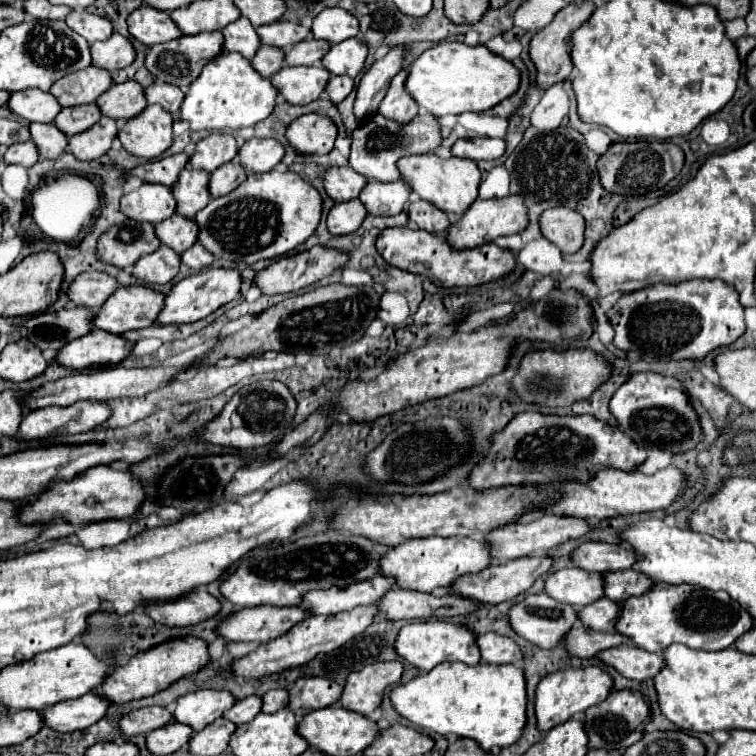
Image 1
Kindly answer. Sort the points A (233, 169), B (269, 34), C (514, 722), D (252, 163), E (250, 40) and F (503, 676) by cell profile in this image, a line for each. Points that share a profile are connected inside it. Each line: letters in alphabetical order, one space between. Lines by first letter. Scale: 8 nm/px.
A
B
C F
D
E

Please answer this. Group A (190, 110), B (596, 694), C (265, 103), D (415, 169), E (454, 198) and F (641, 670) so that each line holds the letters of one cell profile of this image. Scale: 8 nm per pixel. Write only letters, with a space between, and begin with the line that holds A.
A C
B
D E
F

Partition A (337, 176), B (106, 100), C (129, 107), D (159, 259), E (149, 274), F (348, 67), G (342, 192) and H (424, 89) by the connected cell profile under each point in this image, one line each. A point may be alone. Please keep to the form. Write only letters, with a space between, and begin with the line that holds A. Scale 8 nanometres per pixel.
A G
B C
D E
F
H

